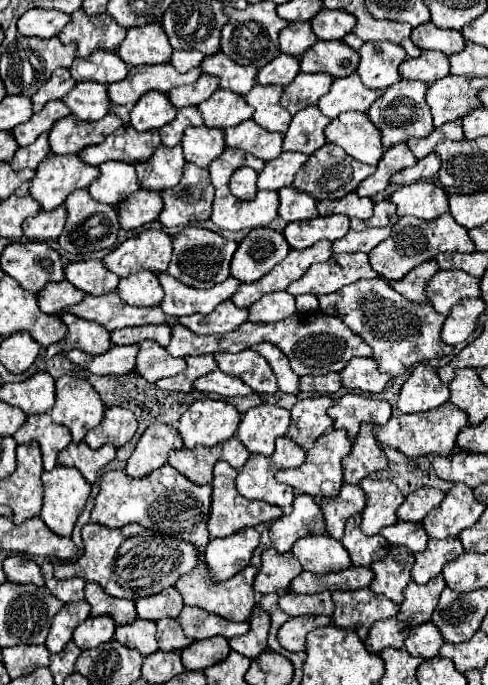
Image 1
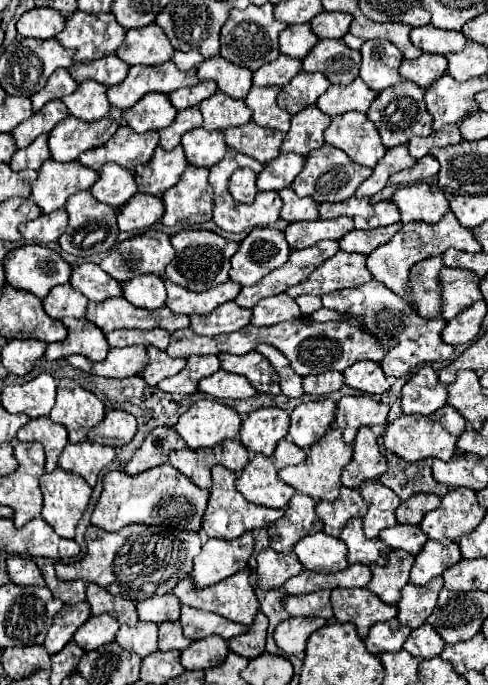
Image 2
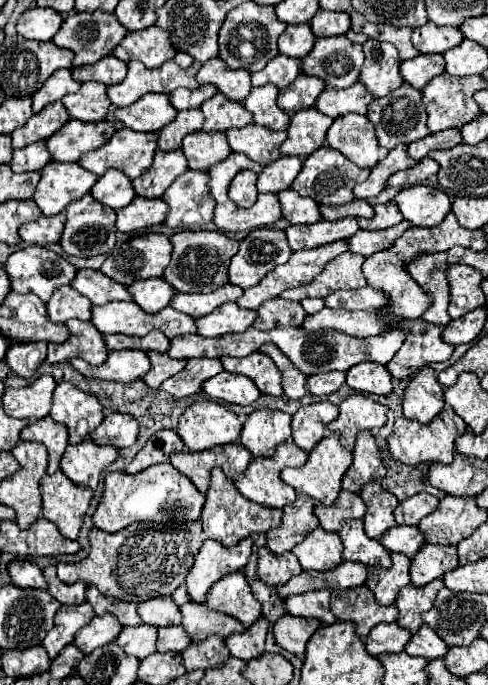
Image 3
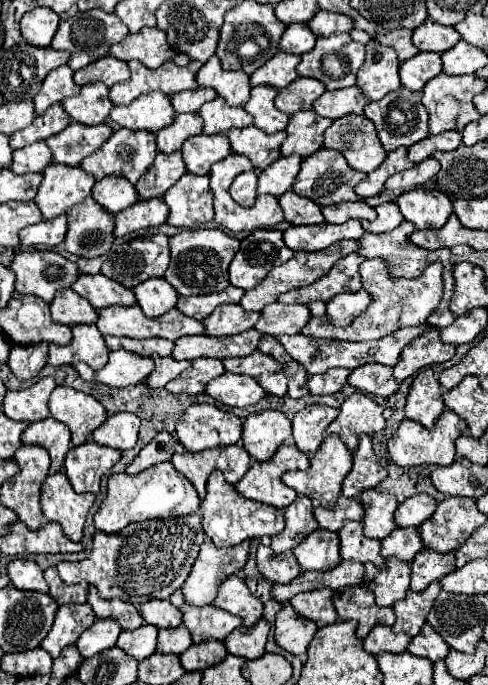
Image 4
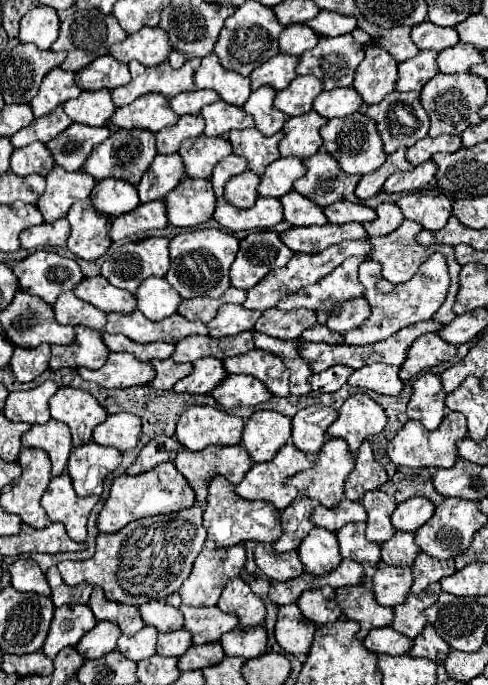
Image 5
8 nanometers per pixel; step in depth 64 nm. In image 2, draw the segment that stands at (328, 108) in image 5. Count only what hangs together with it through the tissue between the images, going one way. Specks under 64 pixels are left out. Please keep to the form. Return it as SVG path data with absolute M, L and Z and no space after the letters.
M356 78L352 84L332 84L316 102L316 106L328 114L338 116L350 110L368 112L370 104L378 98L378 92L372 92L364 80Z

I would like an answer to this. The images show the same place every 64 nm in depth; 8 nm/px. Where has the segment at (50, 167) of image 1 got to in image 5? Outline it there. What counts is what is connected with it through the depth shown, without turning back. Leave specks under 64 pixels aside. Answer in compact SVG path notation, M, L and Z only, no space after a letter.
M54 166L46 174L46 190L36 202L38 210L44 216L44 222L54 222L58 218L64 218L74 202L86 200L90 196L94 184L96 180L84 170L68 172L60 166Z

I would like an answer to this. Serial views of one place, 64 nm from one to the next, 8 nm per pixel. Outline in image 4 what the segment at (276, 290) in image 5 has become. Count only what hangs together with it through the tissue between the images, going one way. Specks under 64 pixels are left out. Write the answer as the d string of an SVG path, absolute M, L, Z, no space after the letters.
M340 240L336 244L332 244L330 248L322 250L322 252L294 252L294 256L286 262L286 264L280 264L276 268L272 268L268 272L268 276L252 290L248 290L242 300L240 300L240 306L244 306L246 310L256 310L260 312L260 308L276 302L276 298L286 292L286 290L292 290L292 288L300 288L300 286L308 286L312 282L316 282L320 276L324 276L342 256L348 256L352 252L356 252L358 248L358 242L356 240Z

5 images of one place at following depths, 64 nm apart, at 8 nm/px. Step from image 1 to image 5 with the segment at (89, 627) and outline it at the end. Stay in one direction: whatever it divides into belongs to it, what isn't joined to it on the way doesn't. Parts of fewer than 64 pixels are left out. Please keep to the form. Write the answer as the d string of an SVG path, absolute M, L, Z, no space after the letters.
M96 622L96 626L80 638L76 650L86 660L100 658L112 650L116 650L116 640L120 638L120 626L112 622Z

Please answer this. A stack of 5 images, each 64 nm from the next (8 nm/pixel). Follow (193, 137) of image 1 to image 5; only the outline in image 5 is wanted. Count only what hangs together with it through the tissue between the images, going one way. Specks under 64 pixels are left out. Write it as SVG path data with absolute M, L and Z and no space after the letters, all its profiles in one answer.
M188 138L182 142L180 156L186 168L186 176L190 178L210 178L214 166L232 154L232 144L226 138Z

